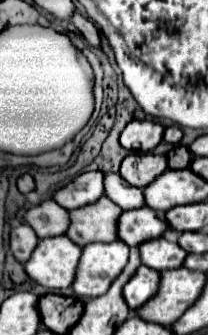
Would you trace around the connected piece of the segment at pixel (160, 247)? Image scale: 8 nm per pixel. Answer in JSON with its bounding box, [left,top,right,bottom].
[140,237,188,271]

